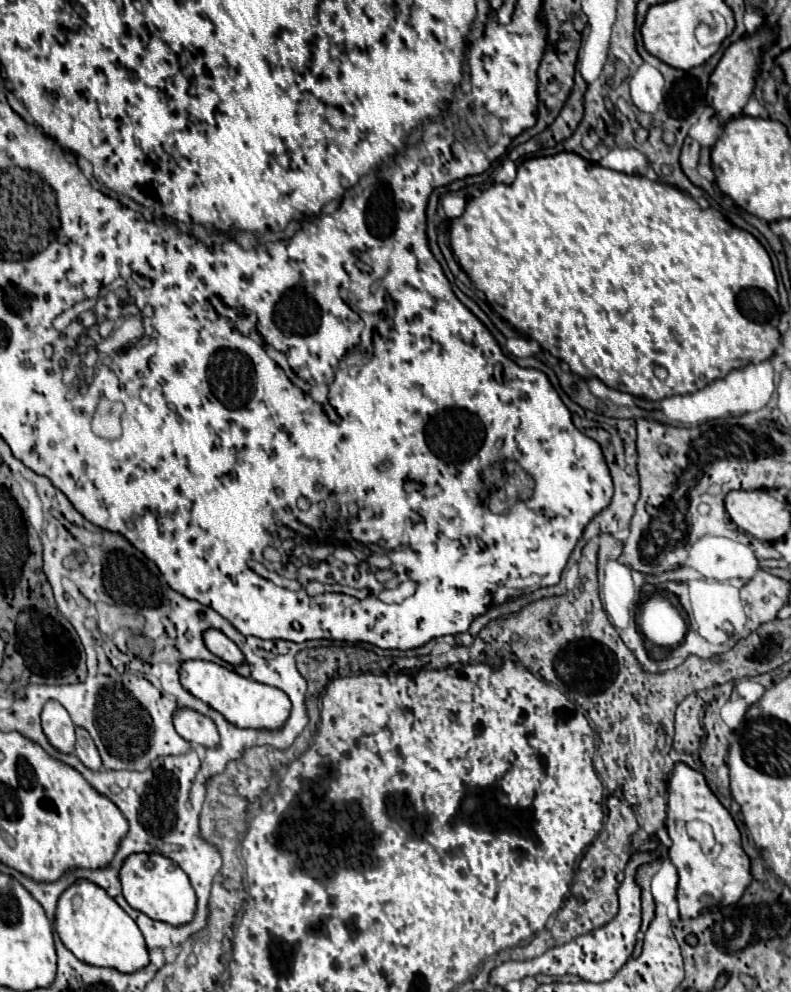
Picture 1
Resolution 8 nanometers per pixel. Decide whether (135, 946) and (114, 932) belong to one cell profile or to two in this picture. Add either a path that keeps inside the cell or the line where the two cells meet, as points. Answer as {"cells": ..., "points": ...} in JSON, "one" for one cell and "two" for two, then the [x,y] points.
{"cells":"one","points":[[126,938]]}

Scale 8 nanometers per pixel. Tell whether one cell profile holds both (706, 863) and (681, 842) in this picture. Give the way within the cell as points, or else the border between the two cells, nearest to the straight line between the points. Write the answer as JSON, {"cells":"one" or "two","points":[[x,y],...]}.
{"cells":"one","points":[[691,857]]}

